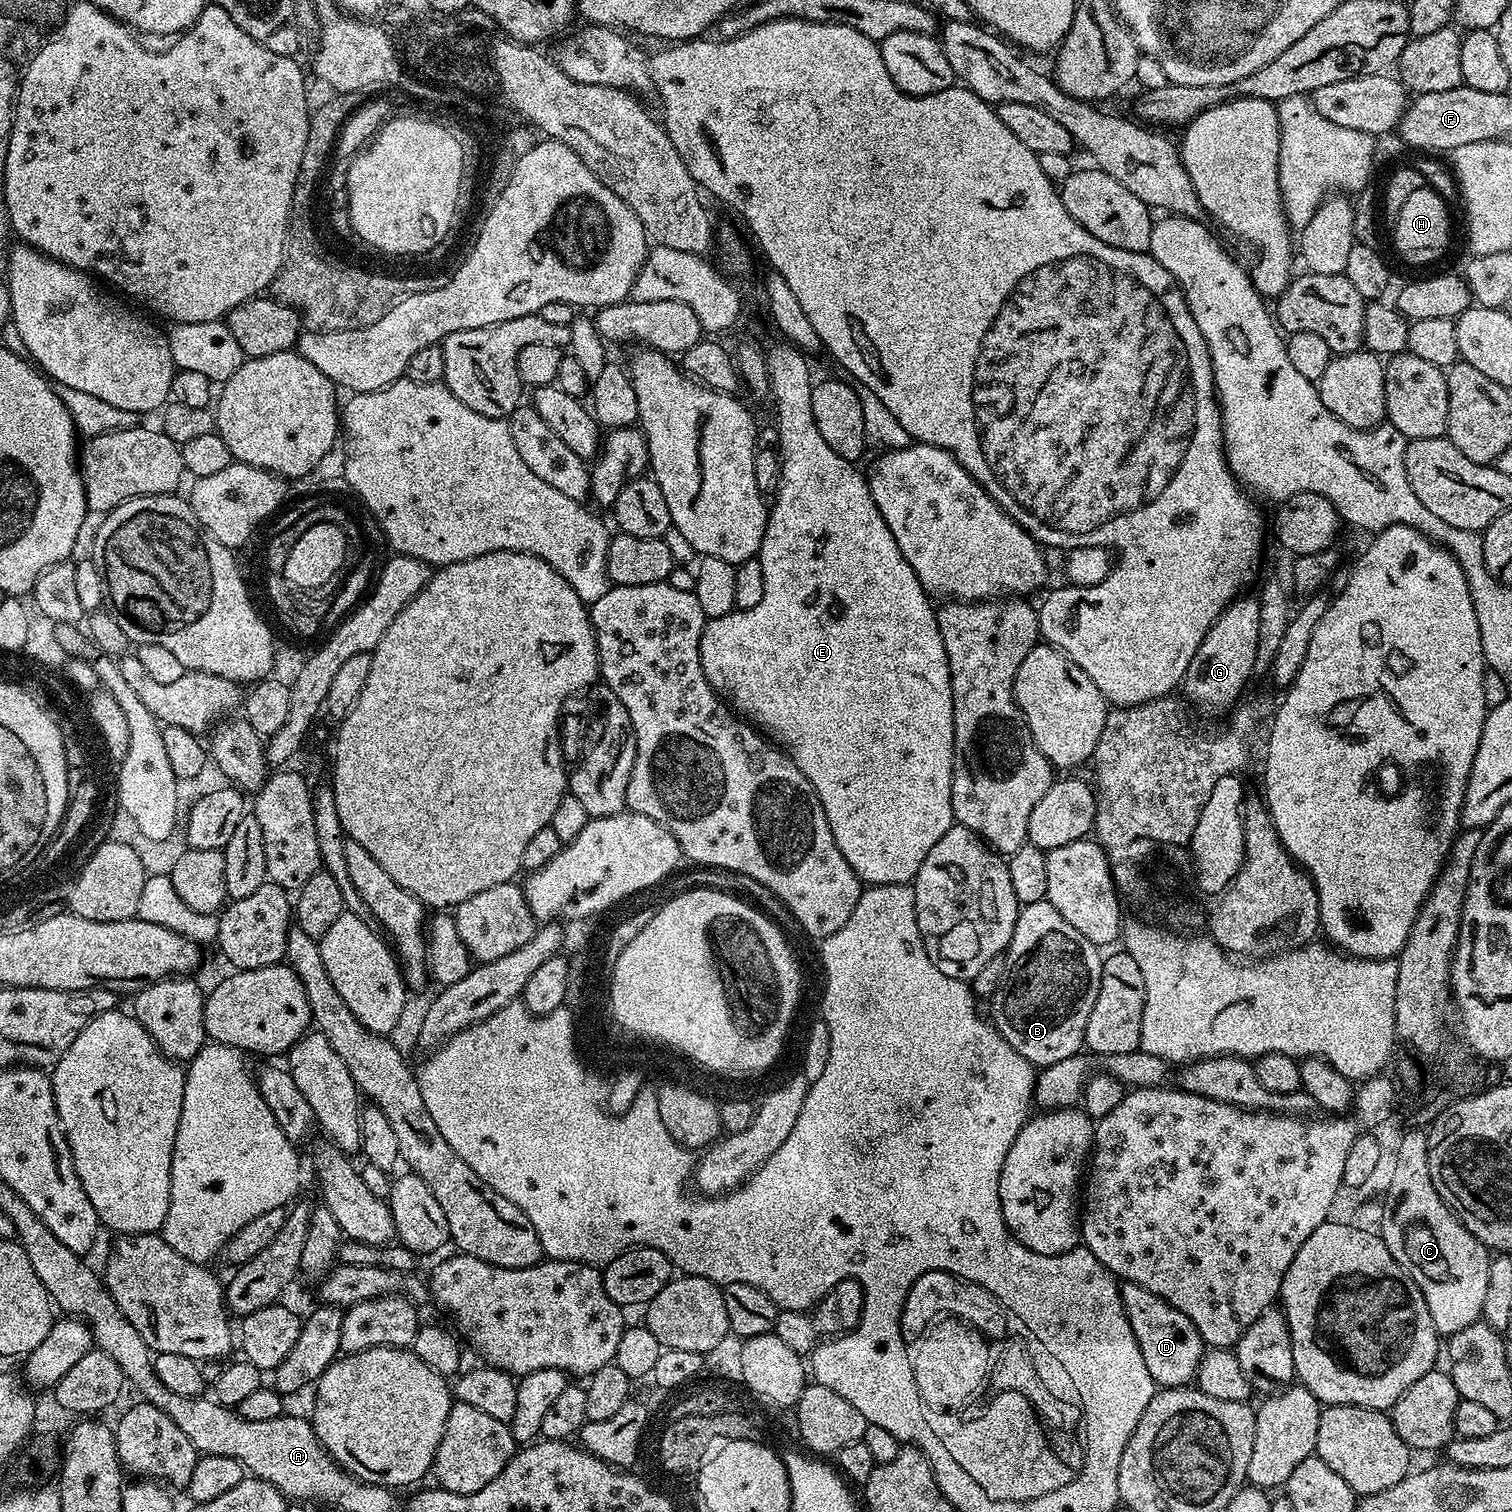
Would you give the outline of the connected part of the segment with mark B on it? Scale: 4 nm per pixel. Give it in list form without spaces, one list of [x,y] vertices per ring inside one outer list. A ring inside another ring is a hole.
[[[1045,898],[1021,907],[1018,918],[1014,922],[1014,934],[1010,938],[1003,957],[1004,977],[1000,980],[1000,987],[990,998],[990,1004],[992,1004],[990,1020],[996,1031],[1002,1034],[1002,1038],[1006,1038],[1006,1042],[1010,1042],[1010,1046],[1014,1046],[1014,1050],[1018,1050],[1018,1054],[1022,1054],[1022,1058],[1026,1058],[1031,1064],[1035,1064],[1037,1069],[1048,1068],[1054,1062],[1062,1062],[1062,1058],[1077,1055],[1084,1048],[1086,1022],[1090,1022],[1090,1010],[1094,1010],[1094,1001],[1098,999],[1098,986],[1104,965],[1101,949],[1097,945],[1091,944],[1086,938],[1082,938],[1082,934],[1078,934],[1078,930],[1074,930],[1074,926],[1070,926],[1070,922],[1066,922],[1066,918],[1062,918],[1062,914],[1058,914],[1058,910],[1054,910],[1054,906]]]

